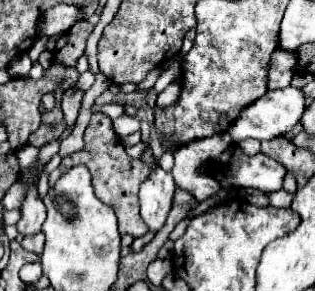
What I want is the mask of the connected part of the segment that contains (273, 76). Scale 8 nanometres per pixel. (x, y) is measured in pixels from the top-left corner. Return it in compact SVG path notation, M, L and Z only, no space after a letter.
M278 48L272 54L272 62L270 62L270 70L268 70L268 88L272 90L272 88L288 86L292 76L296 74L296 70L298 70L296 52Z

